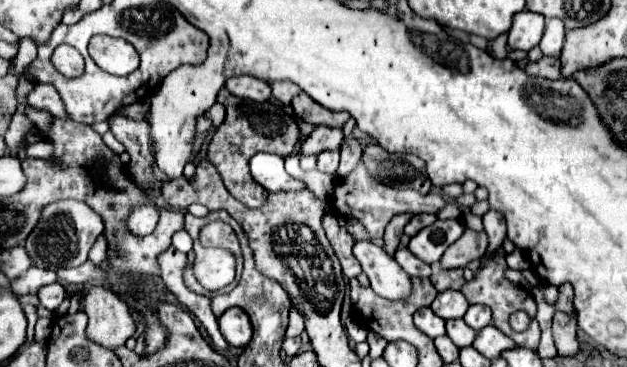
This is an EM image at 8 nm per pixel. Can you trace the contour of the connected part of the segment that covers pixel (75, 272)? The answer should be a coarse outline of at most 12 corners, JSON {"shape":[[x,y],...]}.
{"shape":[[86,261],[74,269],[60,269],[58,279],[66,283],[90,283],[104,279],[102,267]]}

